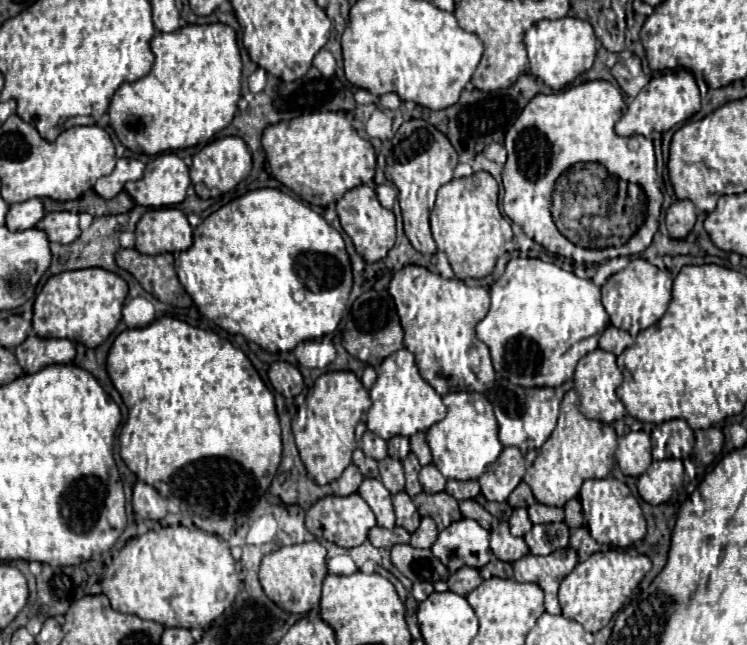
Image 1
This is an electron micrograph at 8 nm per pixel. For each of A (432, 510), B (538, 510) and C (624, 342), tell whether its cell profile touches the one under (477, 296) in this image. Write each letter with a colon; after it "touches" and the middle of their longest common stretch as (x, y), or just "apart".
A: apart
B: apart
C: apart

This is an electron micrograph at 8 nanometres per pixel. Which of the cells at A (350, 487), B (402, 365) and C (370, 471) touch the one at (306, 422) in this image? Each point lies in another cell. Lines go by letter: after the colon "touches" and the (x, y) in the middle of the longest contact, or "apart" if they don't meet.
A: touches (342, 473)
B: touches (370, 405)
C: touches (352, 454)

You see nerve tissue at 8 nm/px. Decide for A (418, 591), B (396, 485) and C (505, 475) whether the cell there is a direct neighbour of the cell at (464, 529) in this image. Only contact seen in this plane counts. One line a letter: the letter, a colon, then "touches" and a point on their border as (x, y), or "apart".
A: apart
B: apart
C: apart

